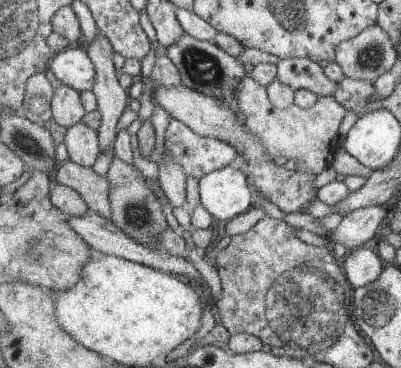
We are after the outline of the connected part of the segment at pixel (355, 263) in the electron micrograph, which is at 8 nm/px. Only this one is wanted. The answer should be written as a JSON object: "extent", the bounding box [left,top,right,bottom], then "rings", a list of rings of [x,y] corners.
{"extent":[342,246,385,290],"rings":[[[364,246],[349,251],[342,263],[344,274],[355,290],[375,283],[385,268],[384,261],[375,254],[375,250]]]}

